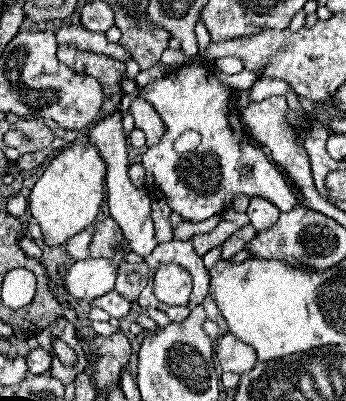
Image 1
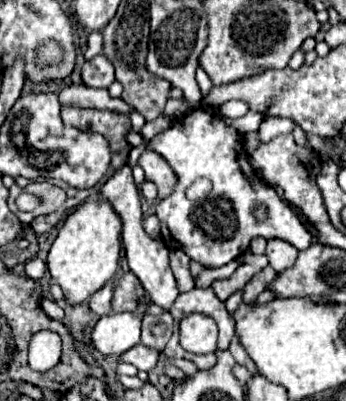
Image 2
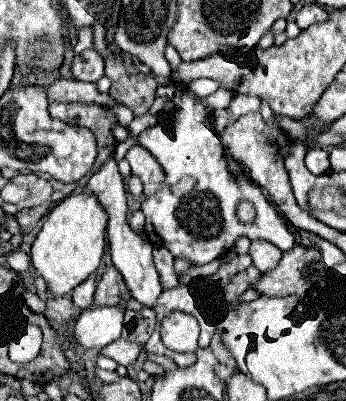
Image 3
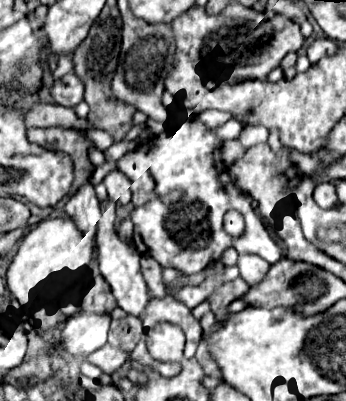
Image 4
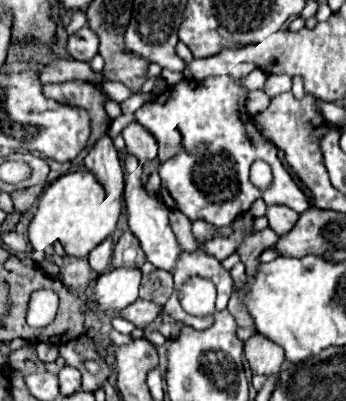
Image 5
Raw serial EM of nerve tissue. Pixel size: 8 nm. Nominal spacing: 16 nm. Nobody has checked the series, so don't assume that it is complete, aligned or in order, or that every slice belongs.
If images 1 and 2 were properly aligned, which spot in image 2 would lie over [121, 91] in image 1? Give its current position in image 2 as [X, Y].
[129, 144]

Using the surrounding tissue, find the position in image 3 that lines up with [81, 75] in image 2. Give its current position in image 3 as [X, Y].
[71, 68]

